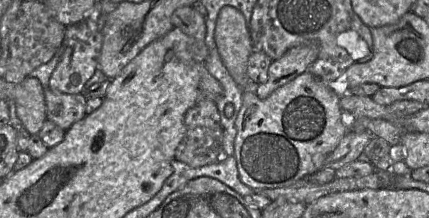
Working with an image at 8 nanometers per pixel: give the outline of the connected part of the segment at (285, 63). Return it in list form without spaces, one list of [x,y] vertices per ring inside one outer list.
[[[305,43],[291,48],[282,57],[274,60],[268,69],[268,80],[259,84],[256,94],[266,99],[271,93],[307,71],[317,59],[319,47],[315,43]]]

